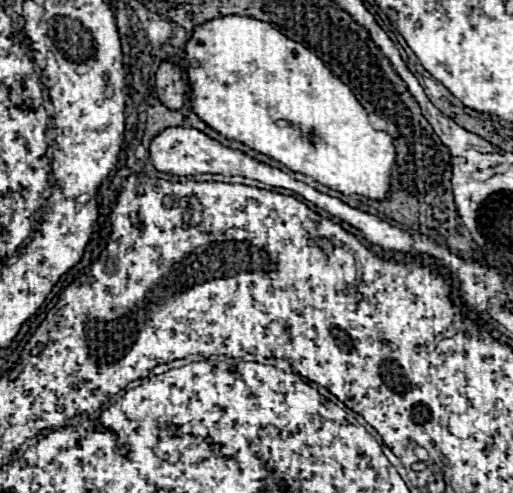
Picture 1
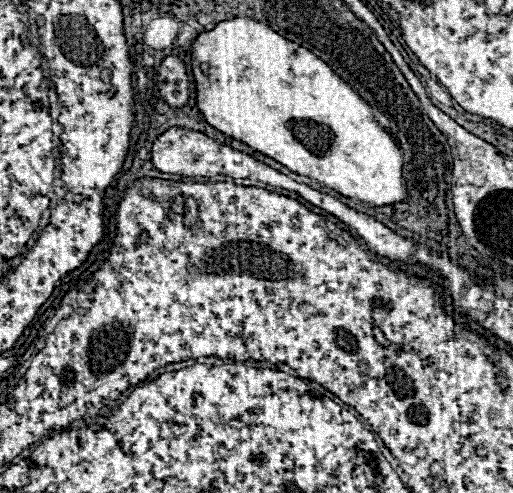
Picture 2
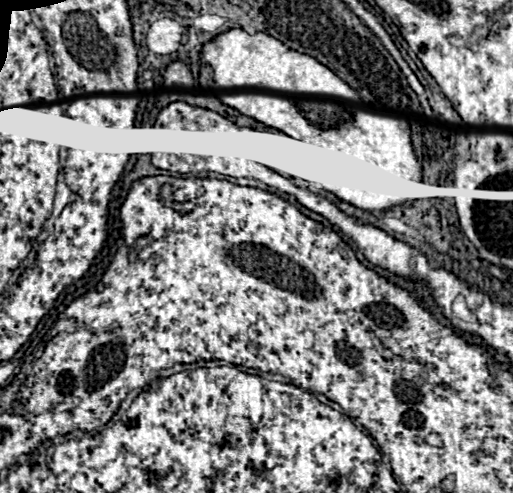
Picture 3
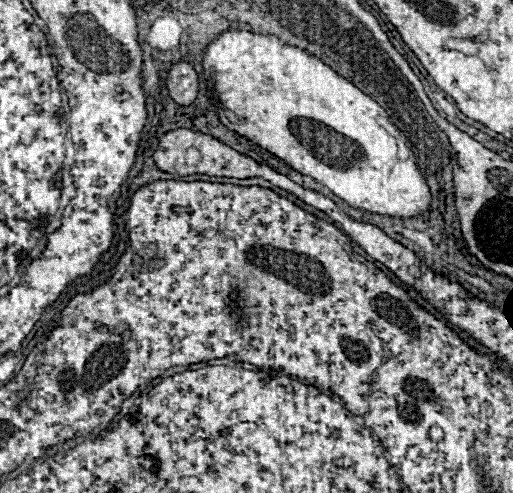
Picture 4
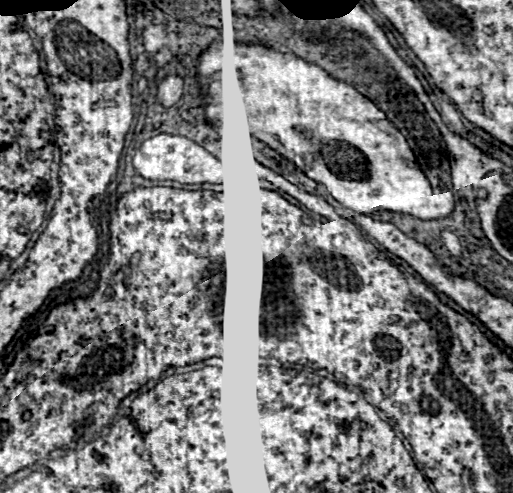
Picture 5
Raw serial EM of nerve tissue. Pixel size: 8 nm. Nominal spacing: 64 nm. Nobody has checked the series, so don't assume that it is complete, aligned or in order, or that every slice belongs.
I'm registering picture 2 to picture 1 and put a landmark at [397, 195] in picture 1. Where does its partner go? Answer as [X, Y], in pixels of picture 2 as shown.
[397, 195]

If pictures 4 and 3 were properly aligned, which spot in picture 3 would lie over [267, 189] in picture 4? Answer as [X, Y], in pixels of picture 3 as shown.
[265, 190]

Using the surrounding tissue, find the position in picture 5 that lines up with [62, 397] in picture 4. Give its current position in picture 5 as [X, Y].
[59, 395]

